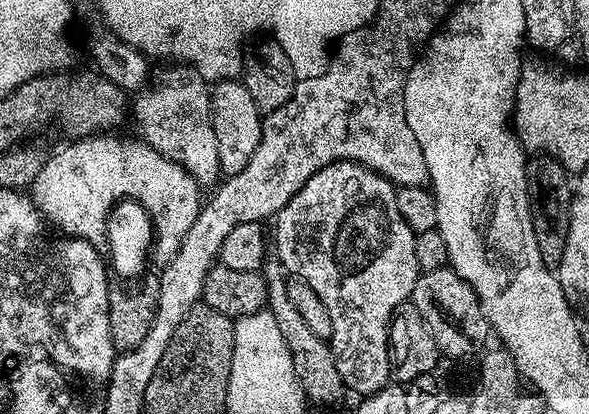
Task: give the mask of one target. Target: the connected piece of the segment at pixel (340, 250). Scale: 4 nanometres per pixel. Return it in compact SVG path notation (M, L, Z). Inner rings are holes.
M344 159L319 169L319 173L315 173L315 177L311 177L311 181L307 181L307 185L303 185L303 189L299 189L299 193L295 193L295 197L291 197L291 201L287 201L287 205L283 205L283 209L275 217L278 255L276 258L290 276L307 281L307 285L311 285L311 289L315 289L315 293L319 293L319 301L323 301L323 305L327 305L327 313L331 313L331 337L327 342L333 349L335 369L339 369L339 377L343 377L346 388L350 392L358 391L358 396L361 397L374 395L380 387L384 387L390 382L389 322L393 316L393 311L400 303L410 302L419 274L417 258L415 257L417 237L411 229L411 225L407 225L407 221L403 221L403 213L399 213L399 205L395 205L396 196L397 187L390 179L383 178L379 172L372 171L371 168L365 167L362 163L354 163L351 159Z

